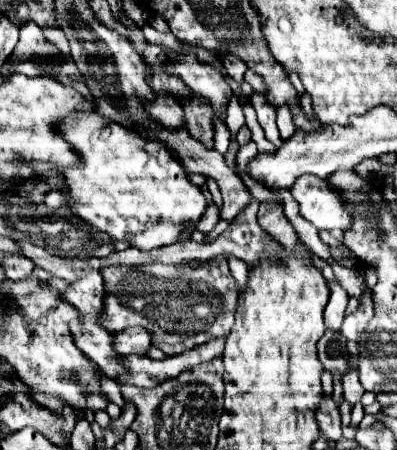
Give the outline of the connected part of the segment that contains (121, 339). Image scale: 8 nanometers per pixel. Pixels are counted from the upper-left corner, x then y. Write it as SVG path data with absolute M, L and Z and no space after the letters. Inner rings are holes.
M136 326L136 328L126 328L122 332L116 332L112 336L112 348L120 354L120 356L130 356L130 354L138 354L144 356L146 350L150 348L150 336L144 328Z

